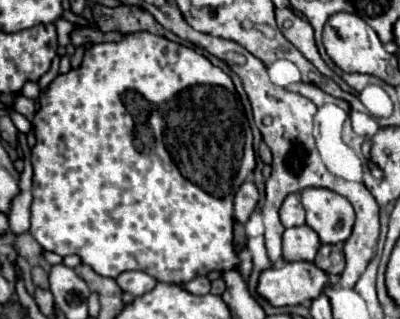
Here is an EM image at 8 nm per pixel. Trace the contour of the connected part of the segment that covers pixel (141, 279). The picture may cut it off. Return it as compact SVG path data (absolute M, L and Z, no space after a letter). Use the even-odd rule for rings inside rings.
M122 272L118 278L118 284L124 292L130 292L132 296L142 296L150 292L156 286L156 278L148 276L146 272Z

